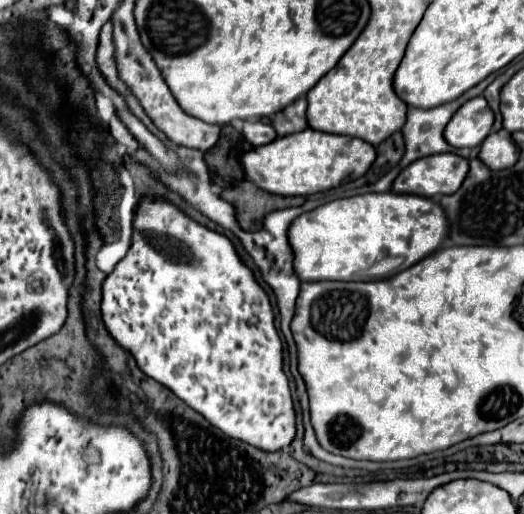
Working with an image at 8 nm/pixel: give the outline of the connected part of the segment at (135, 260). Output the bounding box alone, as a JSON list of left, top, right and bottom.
[101,197,297,453]

